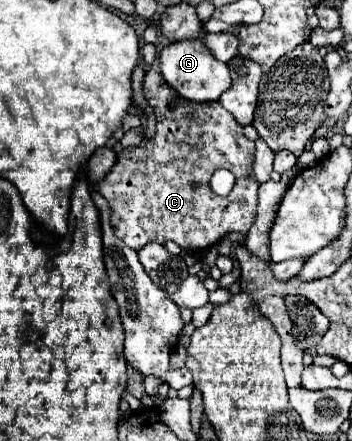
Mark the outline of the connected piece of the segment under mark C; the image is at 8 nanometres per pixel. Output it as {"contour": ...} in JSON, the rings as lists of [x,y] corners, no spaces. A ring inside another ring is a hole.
{"contour":[[[153,69],[145,73],[143,95],[157,117],[157,131],[153,139],[145,139],[137,147],[123,149],[117,155],[117,163],[113,165],[113,169],[95,185],[95,189],[107,199],[111,207],[111,227],[115,235],[135,251],[151,241],[157,241],[161,245],[167,241],[175,241],[185,251],[203,251],[231,231],[247,233],[257,217],[259,185],[255,183],[255,179],[251,179],[255,143],[243,135],[243,127],[239,127],[233,115],[217,101],[183,103],[183,99],[175,99],[175,93]],[[215,169],[229,169],[237,177],[237,183],[227,197],[219,197],[209,189],[209,179]]]}

